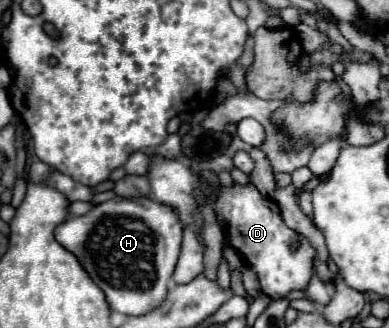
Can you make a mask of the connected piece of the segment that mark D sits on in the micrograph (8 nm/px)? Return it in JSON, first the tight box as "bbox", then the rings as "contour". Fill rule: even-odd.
{"bbox":[213,185,315,299],"contour":[[[233,185],[219,191],[213,201],[213,209],[217,211],[217,219],[225,223],[227,237],[225,241],[233,245],[259,275],[261,289],[271,299],[285,297],[289,291],[305,289],[313,275],[313,257],[315,251],[305,237],[301,237],[301,247],[297,251],[289,251],[289,243],[295,239],[295,231],[285,227],[279,207],[275,201],[263,197],[253,185]]]}

